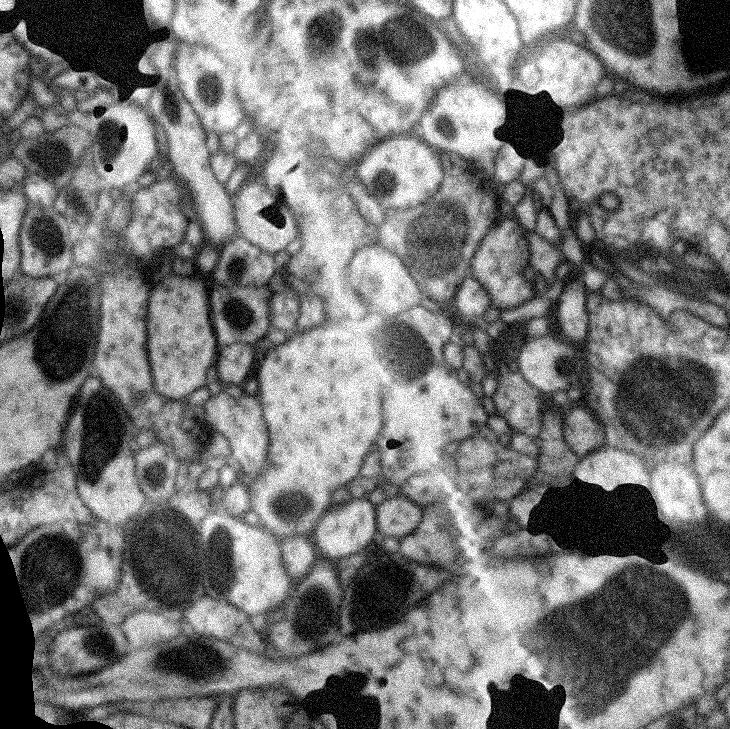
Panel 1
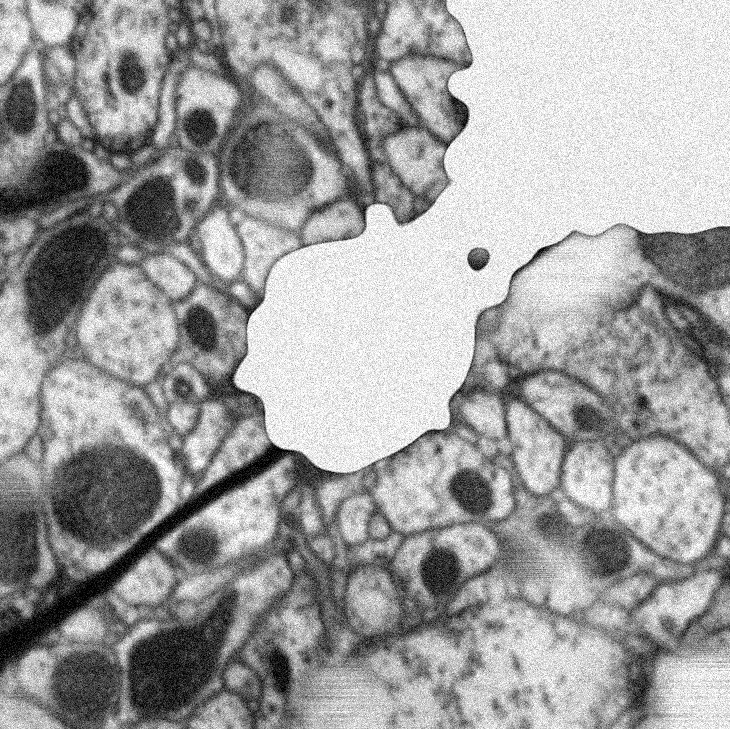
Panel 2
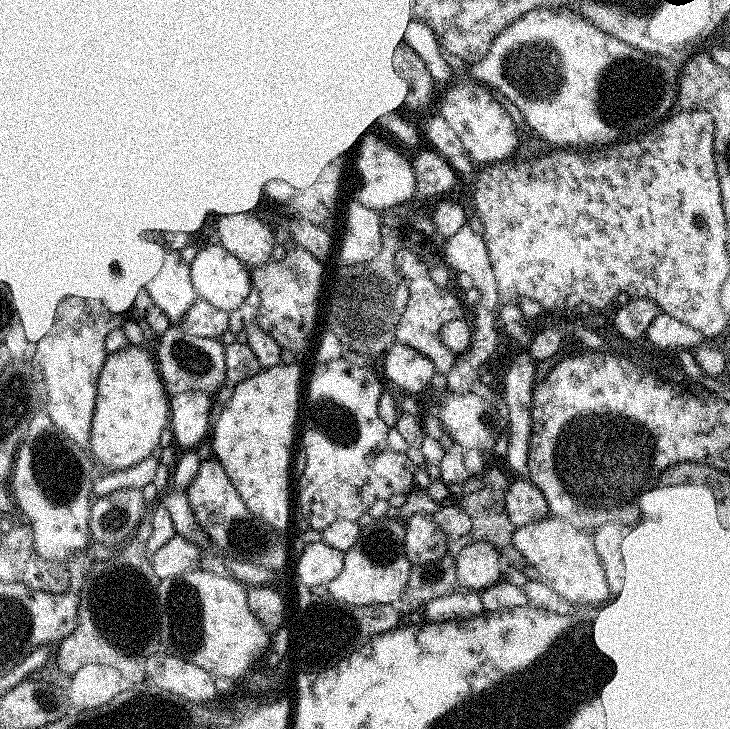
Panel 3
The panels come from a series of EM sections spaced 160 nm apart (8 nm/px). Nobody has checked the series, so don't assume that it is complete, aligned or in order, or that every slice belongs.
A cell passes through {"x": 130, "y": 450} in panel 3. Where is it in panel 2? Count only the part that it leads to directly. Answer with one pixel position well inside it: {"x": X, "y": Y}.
{"x": 129, "y": 327}

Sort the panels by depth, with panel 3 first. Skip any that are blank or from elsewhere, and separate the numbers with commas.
3, 1, 2

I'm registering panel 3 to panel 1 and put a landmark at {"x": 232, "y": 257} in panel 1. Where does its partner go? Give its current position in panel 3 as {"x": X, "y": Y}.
{"x": 187, "y": 314}

